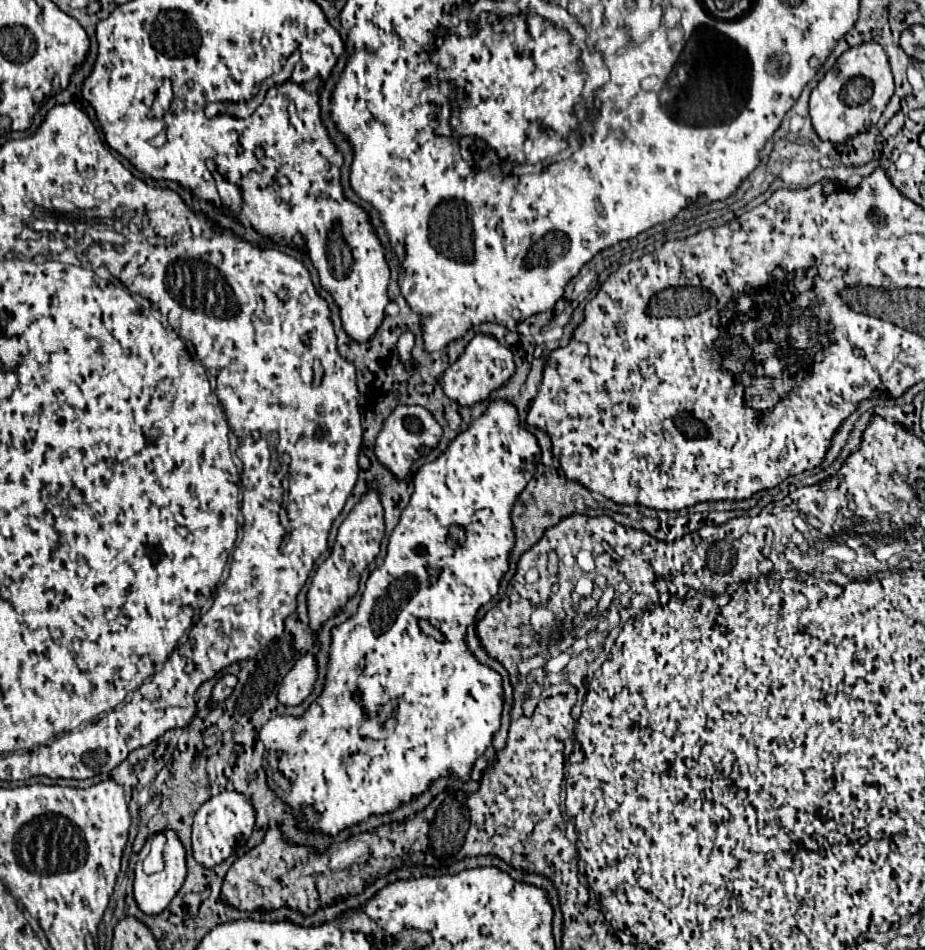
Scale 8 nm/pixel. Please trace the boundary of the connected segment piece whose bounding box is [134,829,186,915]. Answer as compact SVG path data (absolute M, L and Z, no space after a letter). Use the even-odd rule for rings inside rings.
M166 829L166 849L164 849L164 857L166 857L166 867L160 873L154 875L146 875L142 871L142 861L146 859L146 855L150 853L150 837L146 841L146 845L142 847L140 855L138 855L138 863L136 863L136 881L134 881L134 899L138 903L138 907L146 913L146 915L156 915L162 913L172 897L178 893L178 889L184 883L186 877L186 849L180 843L176 831Z

